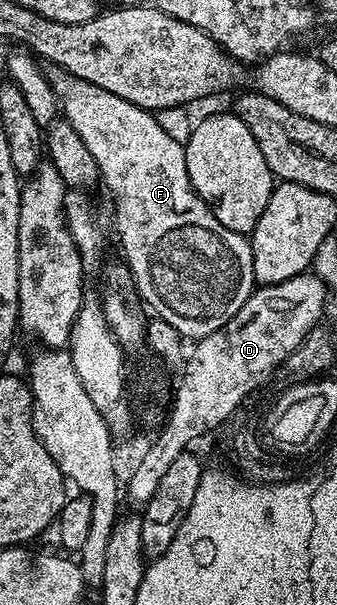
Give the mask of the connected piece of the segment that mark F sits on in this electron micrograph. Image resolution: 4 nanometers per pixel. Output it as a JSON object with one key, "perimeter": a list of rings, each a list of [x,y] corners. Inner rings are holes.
{"perimeter":[[[46,69],[46,78],[58,96],[60,113],[65,121],[76,127],[76,135],[84,139],[92,159],[96,159],[101,184],[114,196],[118,212],[118,237],[122,240],[124,263],[134,276],[135,290],[147,306],[155,309],[161,320],[167,321],[183,339],[207,337],[225,329],[240,307],[256,288],[252,271],[252,251],[249,240],[236,231],[228,231],[216,215],[200,199],[188,179],[185,144],[177,142],[157,123],[148,109],[128,103],[92,83],[82,81],[64,69]]]}

